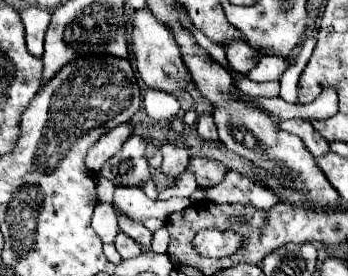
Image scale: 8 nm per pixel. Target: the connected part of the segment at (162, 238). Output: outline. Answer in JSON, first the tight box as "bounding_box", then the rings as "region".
{"bounding_box":[151,226,169,253],"region":[[[163,226],[153,233],[153,245],[151,245],[151,251],[155,251],[155,253],[167,253],[169,241],[169,232],[167,228]]]}

